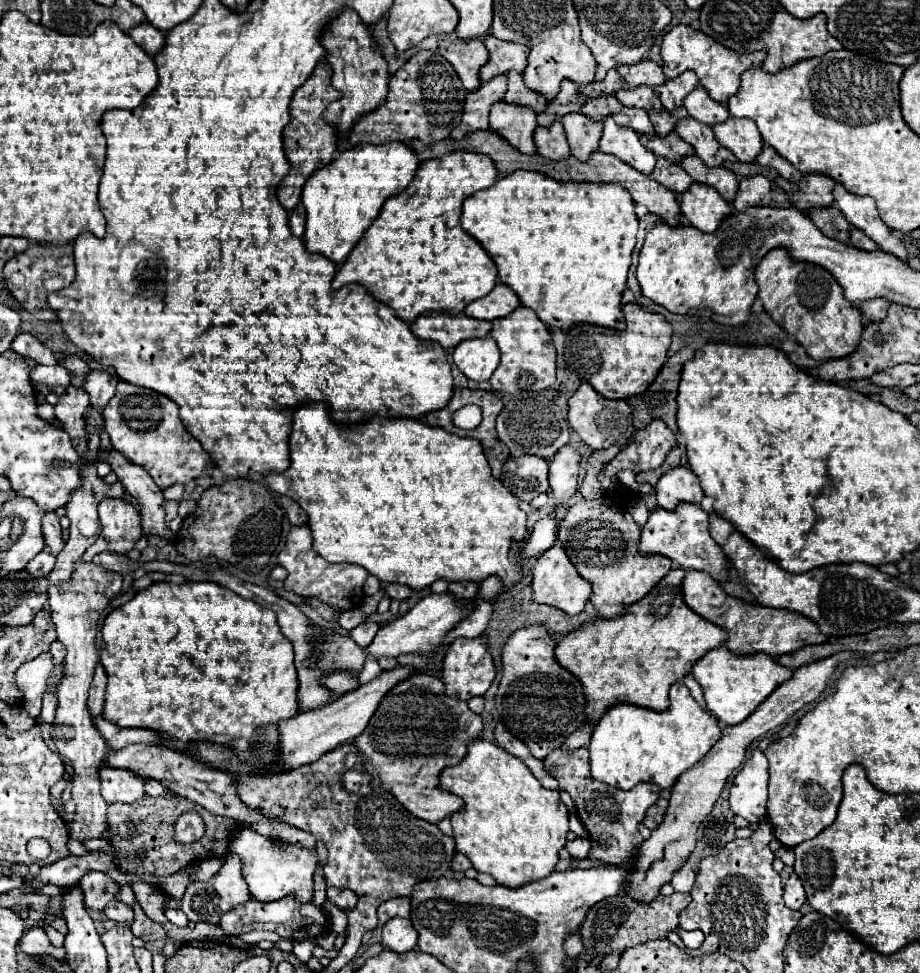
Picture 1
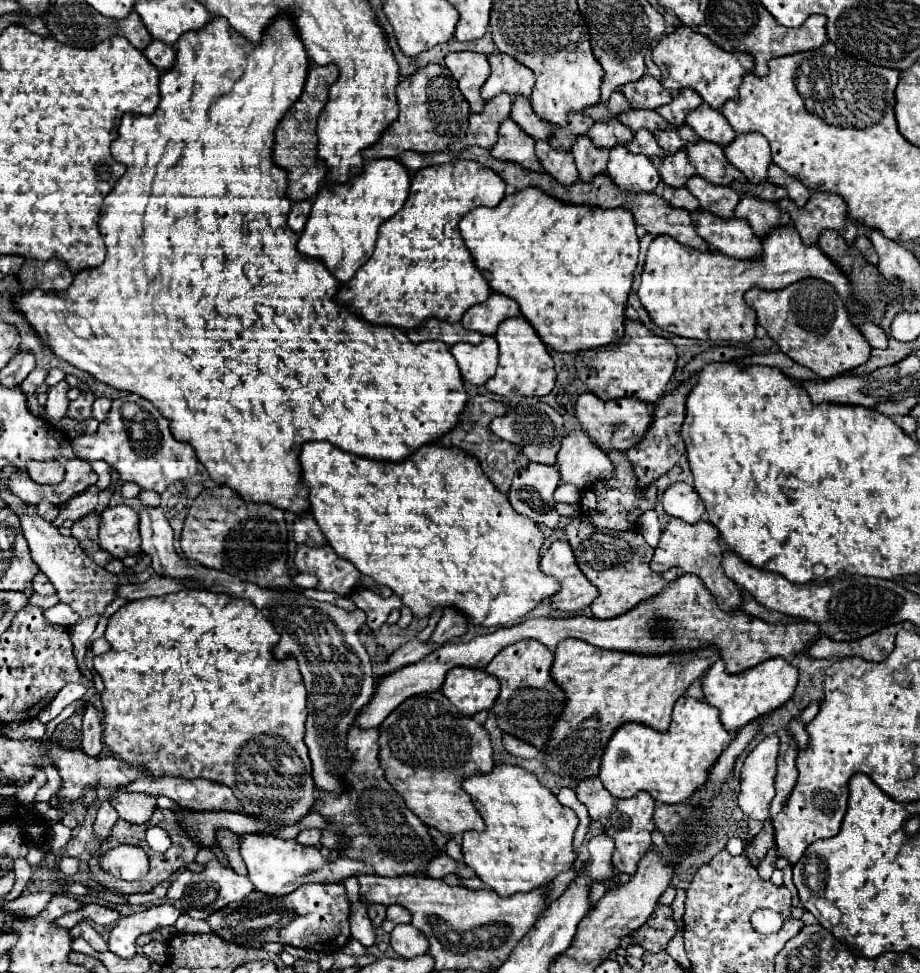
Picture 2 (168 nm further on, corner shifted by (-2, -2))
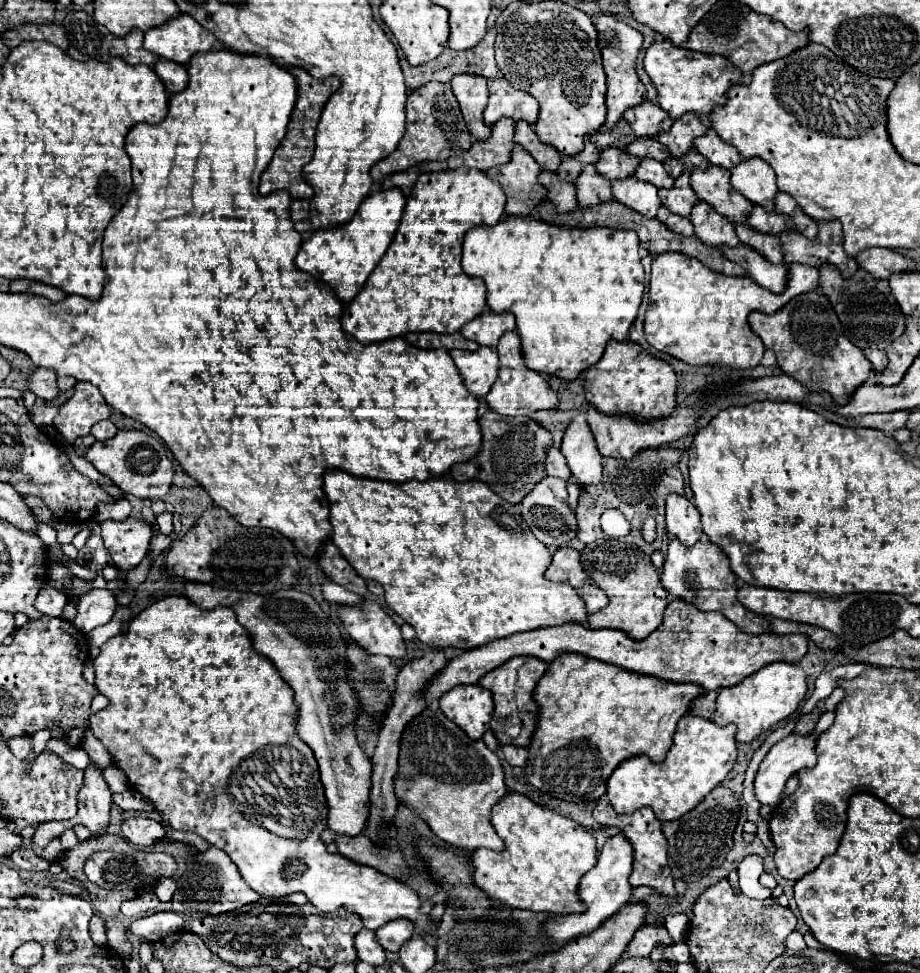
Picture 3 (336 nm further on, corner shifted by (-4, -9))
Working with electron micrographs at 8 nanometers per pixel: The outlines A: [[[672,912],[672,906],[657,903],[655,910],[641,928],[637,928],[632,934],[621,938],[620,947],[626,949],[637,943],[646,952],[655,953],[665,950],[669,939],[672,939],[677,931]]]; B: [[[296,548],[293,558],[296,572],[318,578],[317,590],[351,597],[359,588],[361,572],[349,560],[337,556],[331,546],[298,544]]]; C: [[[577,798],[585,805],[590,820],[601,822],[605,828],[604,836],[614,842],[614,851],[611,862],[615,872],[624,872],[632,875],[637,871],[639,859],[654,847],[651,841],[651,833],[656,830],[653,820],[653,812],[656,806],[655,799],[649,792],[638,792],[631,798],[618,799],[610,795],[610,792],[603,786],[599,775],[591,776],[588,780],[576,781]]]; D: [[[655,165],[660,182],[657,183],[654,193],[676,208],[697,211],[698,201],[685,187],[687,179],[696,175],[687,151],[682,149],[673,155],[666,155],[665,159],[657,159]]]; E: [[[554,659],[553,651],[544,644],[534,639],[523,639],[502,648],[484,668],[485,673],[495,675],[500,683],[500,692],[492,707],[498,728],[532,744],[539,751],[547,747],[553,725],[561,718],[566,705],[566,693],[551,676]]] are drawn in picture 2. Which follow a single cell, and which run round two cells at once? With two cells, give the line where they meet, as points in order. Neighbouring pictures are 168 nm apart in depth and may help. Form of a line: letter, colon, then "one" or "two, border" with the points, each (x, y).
A: one
B: one
C: one
D: two, border (660, 179), (674, 187), (684, 187)
E: one

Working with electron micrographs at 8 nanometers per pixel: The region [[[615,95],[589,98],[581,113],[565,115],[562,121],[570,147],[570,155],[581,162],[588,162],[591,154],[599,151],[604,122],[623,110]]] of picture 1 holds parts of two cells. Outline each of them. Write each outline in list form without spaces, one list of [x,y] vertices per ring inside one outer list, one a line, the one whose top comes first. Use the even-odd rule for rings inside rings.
[[[609,95],[600,98],[589,98],[582,107],[581,114],[590,118],[591,121],[604,123],[608,117],[618,114],[623,108],[615,95]]]
[[[571,113],[561,119],[570,147],[570,155],[588,162],[591,154],[599,151],[604,123],[591,121],[581,113]]]

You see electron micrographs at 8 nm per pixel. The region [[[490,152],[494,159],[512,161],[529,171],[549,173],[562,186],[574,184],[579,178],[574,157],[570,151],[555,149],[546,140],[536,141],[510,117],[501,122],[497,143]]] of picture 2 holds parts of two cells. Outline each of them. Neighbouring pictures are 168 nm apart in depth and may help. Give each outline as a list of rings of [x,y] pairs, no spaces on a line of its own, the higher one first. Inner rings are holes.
[[[509,117],[501,122],[497,143],[490,152],[494,159],[512,161],[524,169],[542,173],[544,168],[537,159],[535,144],[536,140]]]
[[[546,140],[536,141],[534,149],[537,159],[543,165],[544,173],[549,173],[562,186],[576,183],[578,171],[570,151],[555,149]]]

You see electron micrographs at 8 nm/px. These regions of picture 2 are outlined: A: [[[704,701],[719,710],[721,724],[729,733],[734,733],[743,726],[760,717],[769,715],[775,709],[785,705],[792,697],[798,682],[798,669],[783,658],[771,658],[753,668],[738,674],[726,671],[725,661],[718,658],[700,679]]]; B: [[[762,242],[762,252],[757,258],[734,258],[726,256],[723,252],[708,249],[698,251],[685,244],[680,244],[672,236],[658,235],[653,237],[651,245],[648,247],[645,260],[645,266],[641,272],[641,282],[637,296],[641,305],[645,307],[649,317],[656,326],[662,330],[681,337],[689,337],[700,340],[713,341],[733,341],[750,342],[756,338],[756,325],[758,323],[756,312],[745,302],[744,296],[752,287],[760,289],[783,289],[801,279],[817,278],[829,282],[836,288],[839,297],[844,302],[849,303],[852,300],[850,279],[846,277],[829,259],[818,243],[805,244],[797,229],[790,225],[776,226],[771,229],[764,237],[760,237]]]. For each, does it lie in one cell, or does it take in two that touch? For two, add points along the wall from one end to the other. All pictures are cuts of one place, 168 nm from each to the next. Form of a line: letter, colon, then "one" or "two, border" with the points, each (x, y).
A: one
B: one

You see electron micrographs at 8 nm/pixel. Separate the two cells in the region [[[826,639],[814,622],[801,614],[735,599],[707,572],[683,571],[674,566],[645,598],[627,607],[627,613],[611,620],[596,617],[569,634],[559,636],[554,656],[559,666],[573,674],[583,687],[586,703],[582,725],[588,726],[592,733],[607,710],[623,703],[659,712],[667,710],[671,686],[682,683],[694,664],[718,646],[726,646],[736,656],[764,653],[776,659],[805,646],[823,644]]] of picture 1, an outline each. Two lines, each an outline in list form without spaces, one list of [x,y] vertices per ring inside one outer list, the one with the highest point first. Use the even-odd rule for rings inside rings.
[[[674,566],[645,598],[627,607],[627,613],[611,620],[596,617],[557,638],[555,659],[583,687],[586,703],[582,725],[588,726],[591,733],[607,710],[623,703],[659,712],[667,710],[671,686],[682,683],[696,662],[727,641],[724,628],[694,614],[683,601],[681,584],[685,574]]]
[[[687,570],[681,584],[683,601],[694,614],[712,622],[727,632],[724,646],[736,656],[750,656],[764,653],[773,659],[796,652],[805,646],[823,644],[826,635],[809,618],[795,612],[754,605],[729,596],[720,583],[711,578],[707,572]]]

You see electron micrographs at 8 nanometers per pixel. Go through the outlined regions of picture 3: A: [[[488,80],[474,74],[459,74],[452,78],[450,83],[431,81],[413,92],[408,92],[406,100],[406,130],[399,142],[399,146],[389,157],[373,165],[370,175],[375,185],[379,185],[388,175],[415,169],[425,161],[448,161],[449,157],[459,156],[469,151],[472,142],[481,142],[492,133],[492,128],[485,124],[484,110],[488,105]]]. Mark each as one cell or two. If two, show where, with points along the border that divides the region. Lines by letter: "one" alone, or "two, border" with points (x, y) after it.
A: two, border (450, 83), (452, 94), (458, 103), (462, 119), (472, 141)

